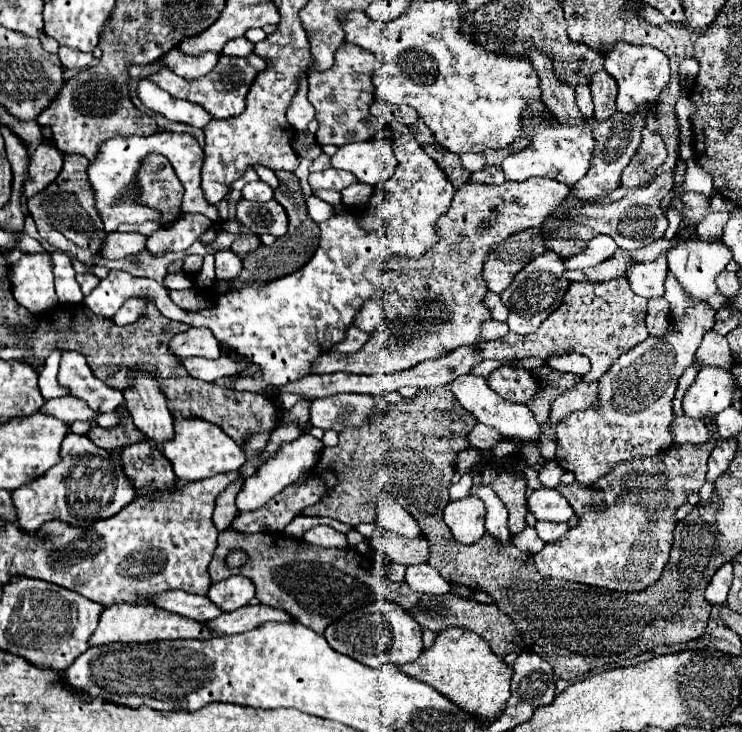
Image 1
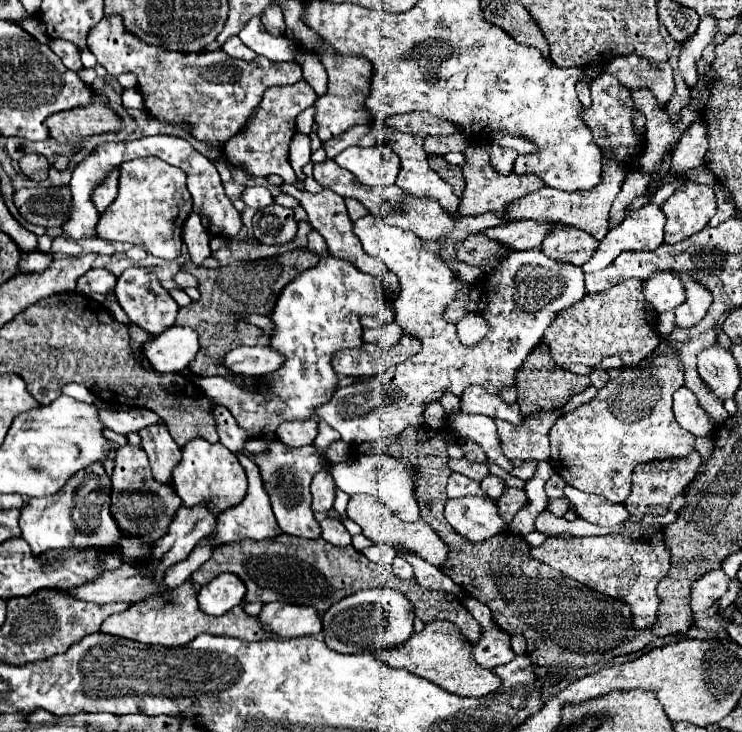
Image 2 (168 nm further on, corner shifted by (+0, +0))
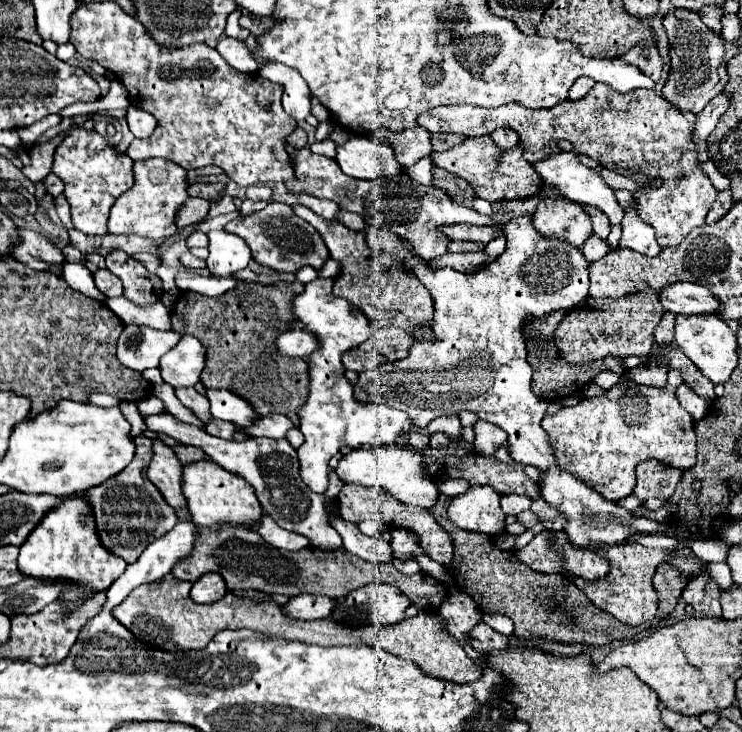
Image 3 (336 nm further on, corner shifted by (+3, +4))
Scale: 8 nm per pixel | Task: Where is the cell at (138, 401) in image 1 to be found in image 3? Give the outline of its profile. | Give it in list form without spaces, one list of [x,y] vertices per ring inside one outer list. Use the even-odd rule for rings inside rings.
[[[158,439],[154,441],[154,459],[148,467],[148,479],[158,487],[170,507],[174,507],[176,511],[186,507],[182,493],[182,463],[174,455],[174,451]]]

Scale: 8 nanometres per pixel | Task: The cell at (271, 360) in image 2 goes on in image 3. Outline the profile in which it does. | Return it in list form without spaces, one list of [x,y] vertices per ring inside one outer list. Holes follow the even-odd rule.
[[[290,329],[278,337],[278,351],[290,357],[308,357],[318,349],[320,341],[306,329]]]

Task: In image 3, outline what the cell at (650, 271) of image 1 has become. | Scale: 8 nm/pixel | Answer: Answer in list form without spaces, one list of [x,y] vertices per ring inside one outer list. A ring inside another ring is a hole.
[[[674,283],[660,291],[660,303],[666,311],[680,315],[718,315],[720,299],[698,283]]]

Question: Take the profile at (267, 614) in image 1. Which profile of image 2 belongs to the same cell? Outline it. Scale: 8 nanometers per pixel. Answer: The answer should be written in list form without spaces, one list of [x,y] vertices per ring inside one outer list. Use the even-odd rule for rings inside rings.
[[[267,603],[259,613],[261,625],[277,637],[317,635],[321,633],[321,617],[313,607],[297,607],[291,603]]]

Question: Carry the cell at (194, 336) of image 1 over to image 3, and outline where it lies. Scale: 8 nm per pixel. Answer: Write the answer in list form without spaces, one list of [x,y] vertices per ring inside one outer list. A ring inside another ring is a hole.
[[[124,325],[118,337],[116,357],[124,367],[142,373],[144,369],[158,367],[160,357],[168,353],[178,339],[180,333],[176,331],[162,333],[142,325]]]

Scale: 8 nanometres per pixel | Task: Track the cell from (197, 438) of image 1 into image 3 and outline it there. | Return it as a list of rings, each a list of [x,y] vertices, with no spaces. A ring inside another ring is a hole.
[[[208,459],[184,467],[182,491],[188,501],[188,511],[192,515],[192,521],[196,525],[204,525],[210,529],[218,529],[222,525],[256,529],[264,515],[262,505],[254,495],[254,489],[244,479],[238,479],[238,475],[230,475],[230,471],[218,467],[214,461]]]

